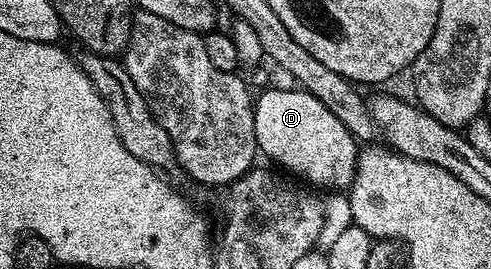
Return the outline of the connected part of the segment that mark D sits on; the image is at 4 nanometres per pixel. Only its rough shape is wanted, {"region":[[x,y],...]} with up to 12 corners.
{"region":[[270,88],[263,157],[315,189],[349,189],[360,148],[324,103]]}

